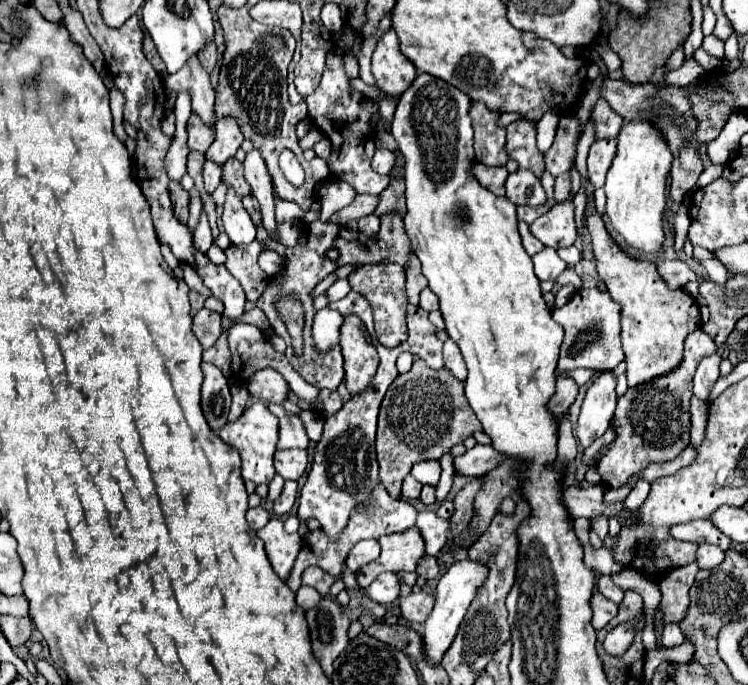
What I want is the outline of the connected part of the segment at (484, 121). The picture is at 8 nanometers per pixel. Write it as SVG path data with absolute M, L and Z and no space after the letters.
M472 103L470 117L474 129L474 149L480 163L504 167L508 161L504 151L506 129L496 125L500 113L490 111L484 103Z

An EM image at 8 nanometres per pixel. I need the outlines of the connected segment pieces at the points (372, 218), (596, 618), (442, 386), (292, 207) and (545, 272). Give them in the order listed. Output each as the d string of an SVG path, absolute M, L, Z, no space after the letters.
M366 215L358 221L358 229L364 233L364 235L372 235L376 233L380 227L380 219L376 215Z
M594 591L592 599L590 599L590 607L592 607L592 627L594 629L602 629L606 627L606 623L616 615L616 603L610 603L610 599L606 599L604 595L600 595L598 591Z
M414 359L412 369L392 381L380 405L376 455L380 479L388 495L394 499L400 497L402 481L414 463L440 459L450 447L462 443L474 431L482 431L482 425L468 405L464 383L448 369L434 371L422 359Z
M274 193L274 203L276 203L276 221L282 223L282 221L292 221L292 219L298 219L304 215L304 211L300 209L300 205L296 203L288 203L284 199L280 199L276 193Z
M544 247L540 253L536 253L532 257L532 263L534 263L534 273L540 281L556 281L558 275L568 267L558 255L554 249L550 247Z

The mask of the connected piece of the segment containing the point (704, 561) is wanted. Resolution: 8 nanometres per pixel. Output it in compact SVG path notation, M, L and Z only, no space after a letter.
M700 545L696 553L696 563L700 569L714 569L724 561L724 553L714 545Z

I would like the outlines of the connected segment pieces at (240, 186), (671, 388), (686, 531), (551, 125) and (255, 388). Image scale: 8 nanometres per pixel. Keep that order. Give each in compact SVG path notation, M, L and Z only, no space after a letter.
M230 157L224 163L224 167L222 167L222 181L226 185L236 187L236 191L238 191L240 197L244 197L244 195L250 193L250 185L244 179L244 165L236 157Z
M694 331L684 345L684 359L678 367L674 367L670 373L654 377L648 383L630 387L620 399L618 399L618 409L616 409L616 417L612 421L614 427L614 441L606 445L606 451L600 455L596 469L602 477L602 485L608 489L618 489L622 485L626 485L632 477L642 475L642 471L650 465L650 463L666 463L676 459L686 447L690 447L690 399L692 399L692 377L694 371L698 367L698 363L716 353L716 345L712 343L712 339L704 333L704 331Z
M698 519L698 521L690 521L690 523L684 523L684 525L672 527L672 537L680 539L680 541L714 543L722 551L728 551L730 543L732 543L730 539L726 539L726 535L710 519Z
M549 111L536 123L536 144L542 153L546 153L552 146L556 136L559 119L559 113Z
M262 369L256 371L248 381L248 391L250 395L266 401L266 403L284 403L288 401L288 393L290 393L290 385L286 383L286 379L274 371L274 369Z

